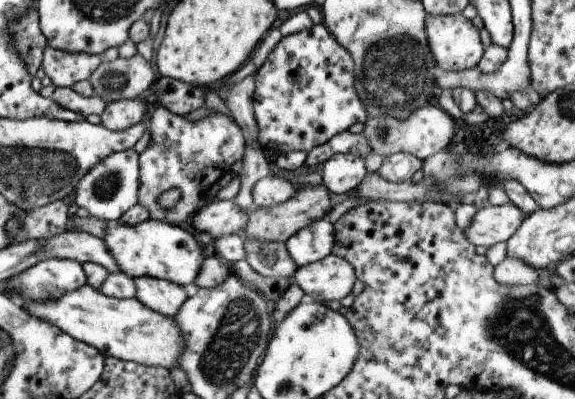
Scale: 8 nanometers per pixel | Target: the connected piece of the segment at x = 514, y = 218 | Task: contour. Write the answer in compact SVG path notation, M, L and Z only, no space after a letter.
M512 203L500 206L487 204L476 210L463 235L470 244L487 249L496 242L506 242L523 218L523 212Z

